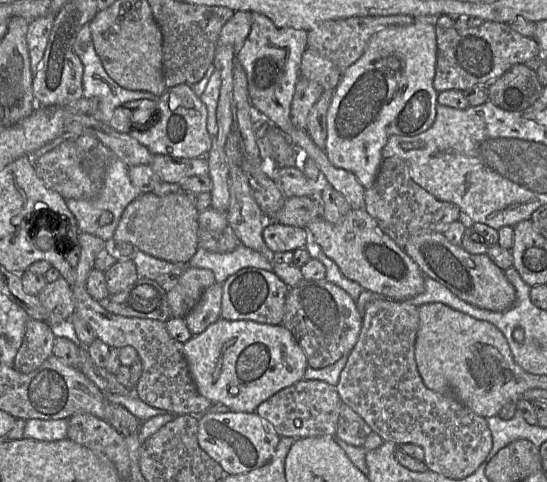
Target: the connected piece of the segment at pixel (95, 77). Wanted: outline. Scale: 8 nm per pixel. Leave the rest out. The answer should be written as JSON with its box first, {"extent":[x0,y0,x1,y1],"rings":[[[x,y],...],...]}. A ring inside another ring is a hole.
{"extent":[73,25,159,125],"rings":[[[84,25],[73,43],[73,50],[84,66],[83,94],[86,98],[96,98],[98,108],[94,118],[110,125],[115,109],[124,103],[138,99],[158,102],[159,97],[146,91],[134,91],[121,87],[105,71],[102,61],[95,51],[90,25]]]}

